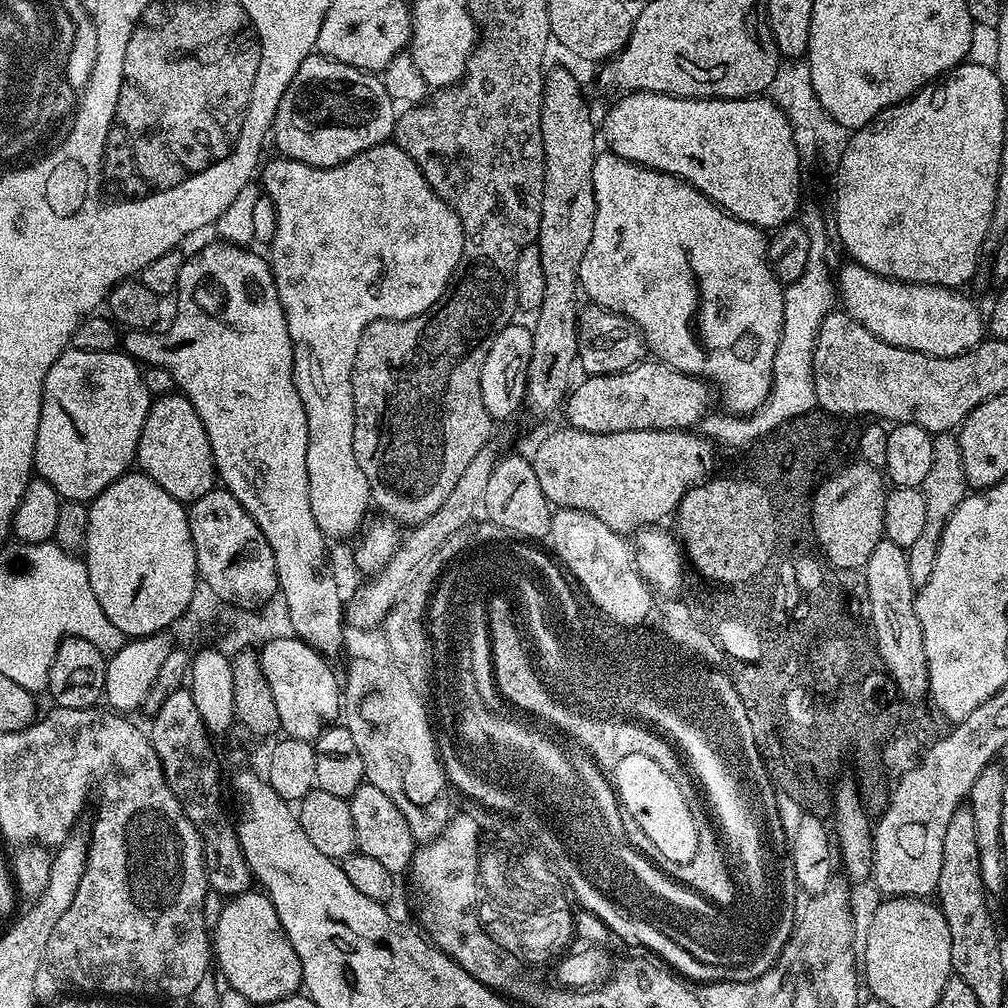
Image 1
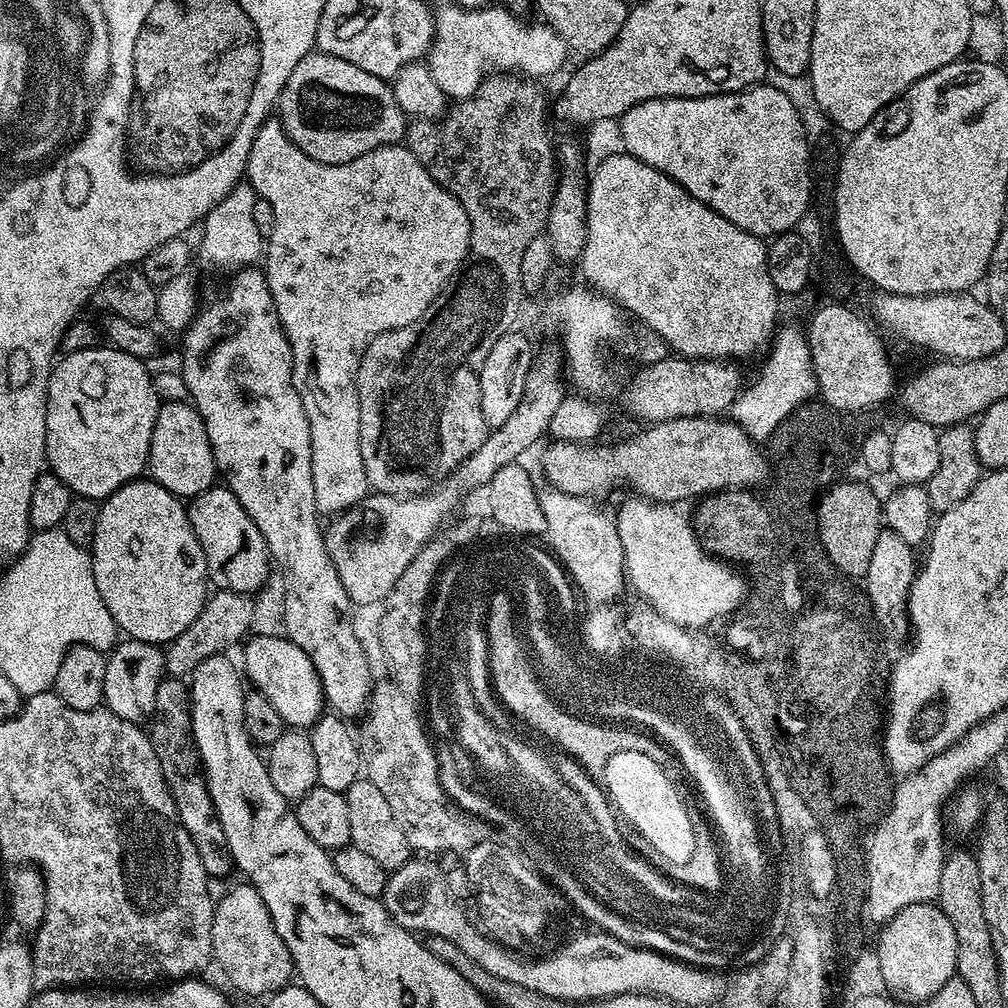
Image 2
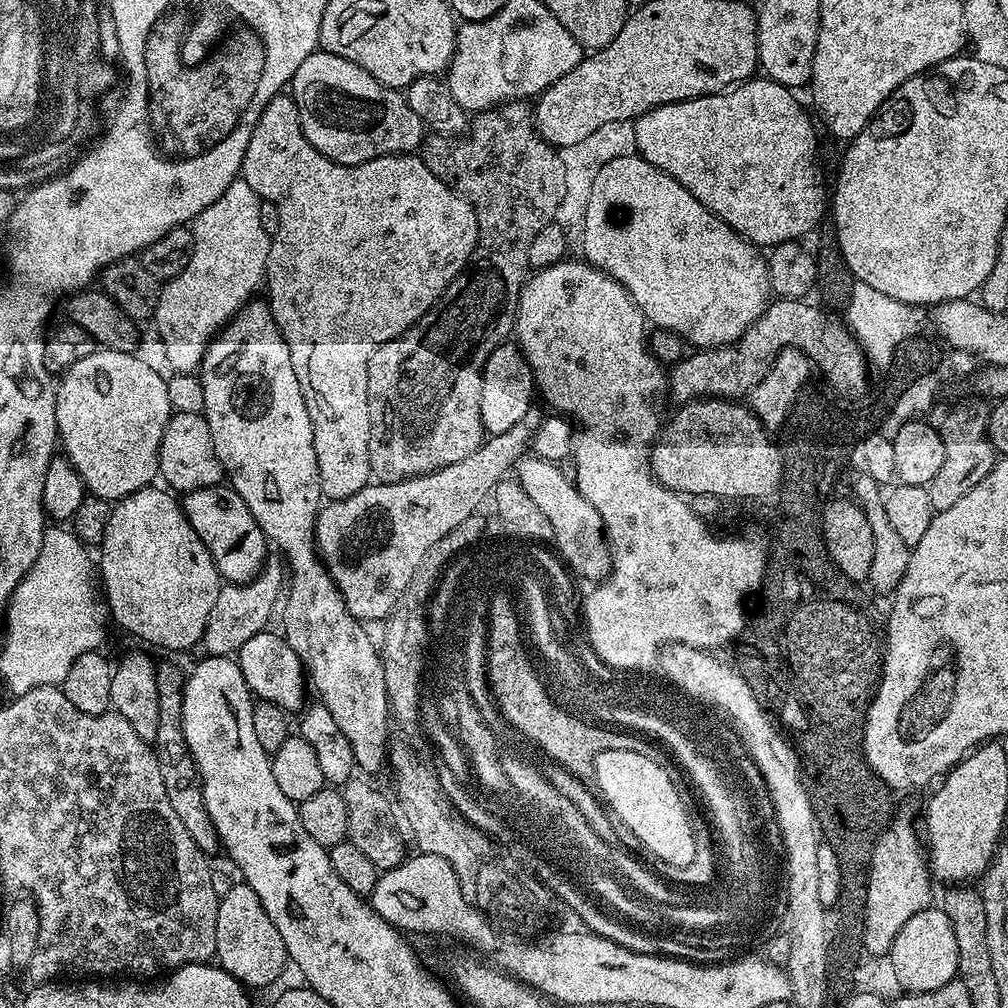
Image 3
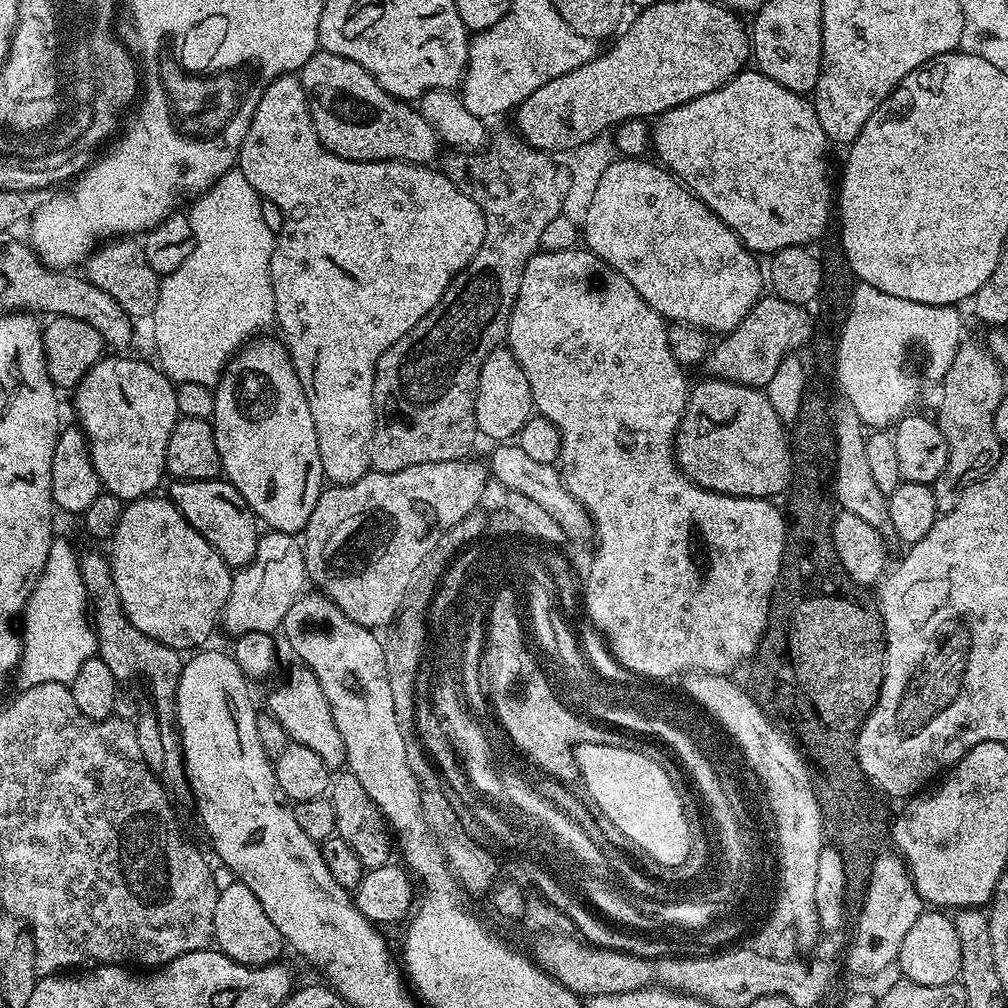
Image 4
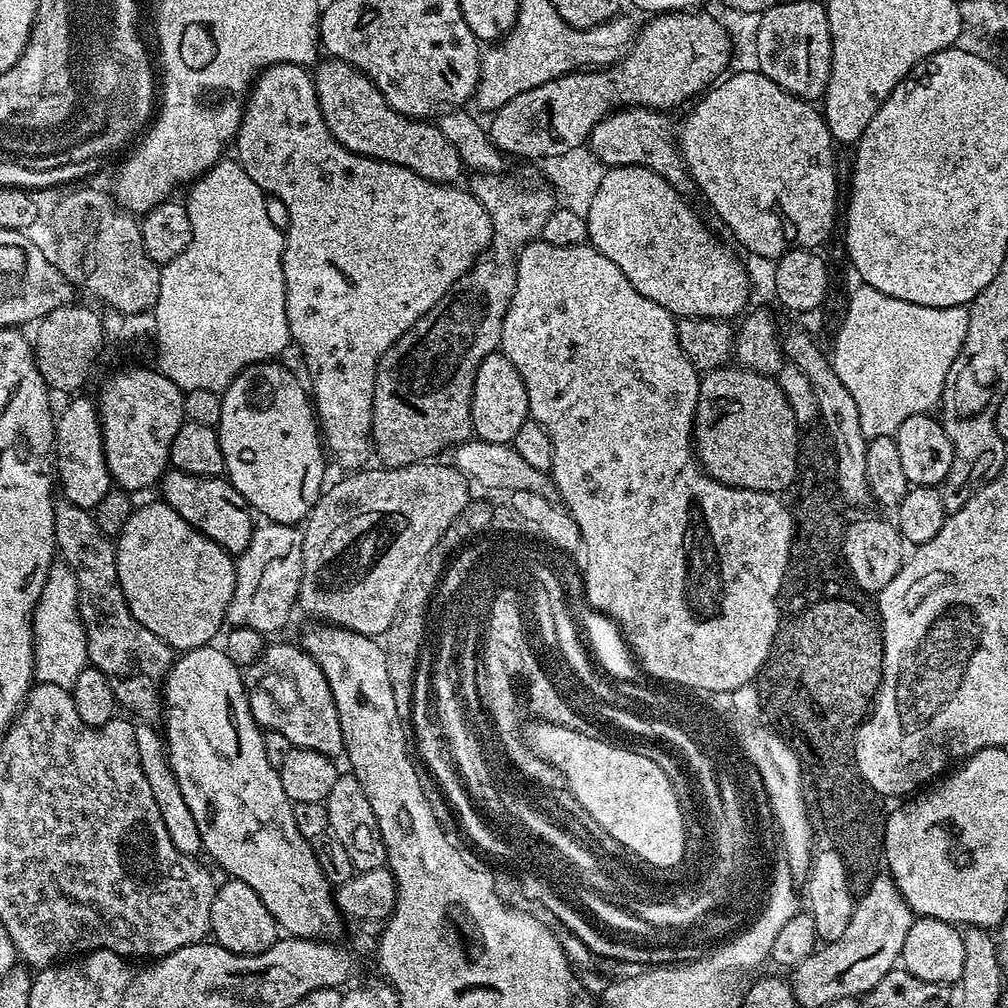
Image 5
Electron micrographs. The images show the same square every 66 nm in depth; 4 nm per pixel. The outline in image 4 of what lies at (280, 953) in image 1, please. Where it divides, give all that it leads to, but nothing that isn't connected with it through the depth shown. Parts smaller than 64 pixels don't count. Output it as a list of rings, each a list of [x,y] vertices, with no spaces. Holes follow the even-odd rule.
[[[231,882],[219,889],[214,906],[214,926],[212,935],[214,944],[234,962],[239,964],[271,964],[282,949],[282,941],[278,934],[278,926],[270,922],[266,910],[262,910],[262,902],[254,898],[254,890],[239,882]]]

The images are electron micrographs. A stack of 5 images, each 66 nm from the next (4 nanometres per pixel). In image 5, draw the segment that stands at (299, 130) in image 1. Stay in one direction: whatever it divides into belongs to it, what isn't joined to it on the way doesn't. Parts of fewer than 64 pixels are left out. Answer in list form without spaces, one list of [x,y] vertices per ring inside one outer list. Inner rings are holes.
[[[324,58],[315,65],[314,79],[316,107],[320,109],[330,134],[334,134],[336,141],[346,146],[346,150],[406,166],[406,170],[414,170],[414,174],[435,184],[455,185],[459,181],[456,179],[465,175],[466,169],[458,150],[450,146],[440,127],[427,119],[403,116],[394,110],[394,106],[382,98],[378,86],[374,86],[374,82],[354,66],[344,60]]]

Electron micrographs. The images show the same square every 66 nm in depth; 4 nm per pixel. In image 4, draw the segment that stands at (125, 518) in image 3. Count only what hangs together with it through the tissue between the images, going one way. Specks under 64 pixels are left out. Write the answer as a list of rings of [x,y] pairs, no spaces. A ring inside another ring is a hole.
[[[153,494],[125,503],[110,545],[112,577],[126,618],[134,622],[142,634],[171,648],[196,650],[207,645],[204,643],[221,623],[226,598],[230,598],[234,572],[218,554],[218,550],[214,550],[214,546],[210,546],[210,542],[206,542],[206,538],[202,538],[202,534],[198,534],[190,522],[186,522],[186,518],[182,518],[171,499],[164,497],[163,500],[160,494]]]

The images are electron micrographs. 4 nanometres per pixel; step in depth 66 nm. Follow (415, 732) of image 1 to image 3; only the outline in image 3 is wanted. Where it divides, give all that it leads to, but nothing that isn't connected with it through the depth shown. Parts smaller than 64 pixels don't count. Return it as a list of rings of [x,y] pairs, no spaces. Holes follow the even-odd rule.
[[[393,747],[390,752],[390,764],[396,767],[394,808],[402,824],[404,819],[403,827],[406,832],[408,827],[407,835],[410,840],[412,835],[412,840],[420,852],[438,854],[438,858],[446,858],[446,862],[450,862],[450,866],[456,871],[462,894],[469,898],[475,897],[477,883],[474,876],[490,857],[492,846],[490,848],[489,838],[472,825],[454,805],[446,805],[448,800],[440,789],[435,774],[410,749]]]

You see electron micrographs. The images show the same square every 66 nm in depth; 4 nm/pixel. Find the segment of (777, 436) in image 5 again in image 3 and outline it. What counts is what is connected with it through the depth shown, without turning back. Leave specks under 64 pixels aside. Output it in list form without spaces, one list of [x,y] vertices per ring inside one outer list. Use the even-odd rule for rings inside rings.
[[[705,398],[681,403],[672,421],[663,425],[662,431],[652,446],[650,463],[656,479],[670,490],[688,498],[715,497],[717,501],[735,502],[740,496],[763,495],[772,492],[780,479],[780,464],[784,454],[779,443],[771,440],[759,416],[748,406],[735,408],[729,400]]]

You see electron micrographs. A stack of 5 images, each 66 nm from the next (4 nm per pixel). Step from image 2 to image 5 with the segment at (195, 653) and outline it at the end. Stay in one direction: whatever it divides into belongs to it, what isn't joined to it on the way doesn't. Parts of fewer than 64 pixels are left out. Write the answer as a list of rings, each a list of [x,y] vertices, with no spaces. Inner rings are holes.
[[[260,522],[253,527],[250,546],[236,560],[236,585],[226,617],[229,625],[269,634],[291,618],[300,595],[303,541],[303,531],[295,524]]]

